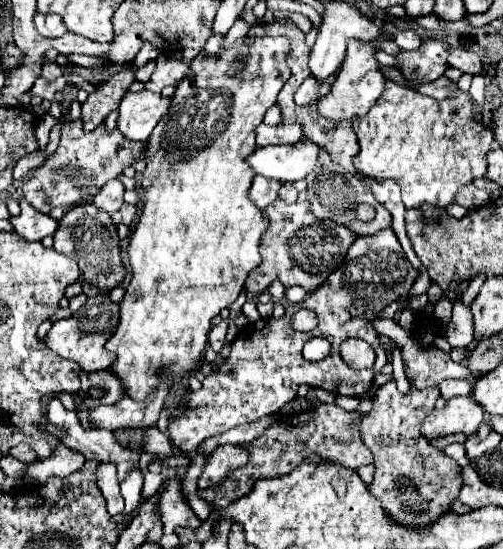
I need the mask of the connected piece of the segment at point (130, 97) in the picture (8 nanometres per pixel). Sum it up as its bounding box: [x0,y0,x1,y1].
[117,90,171,142]

